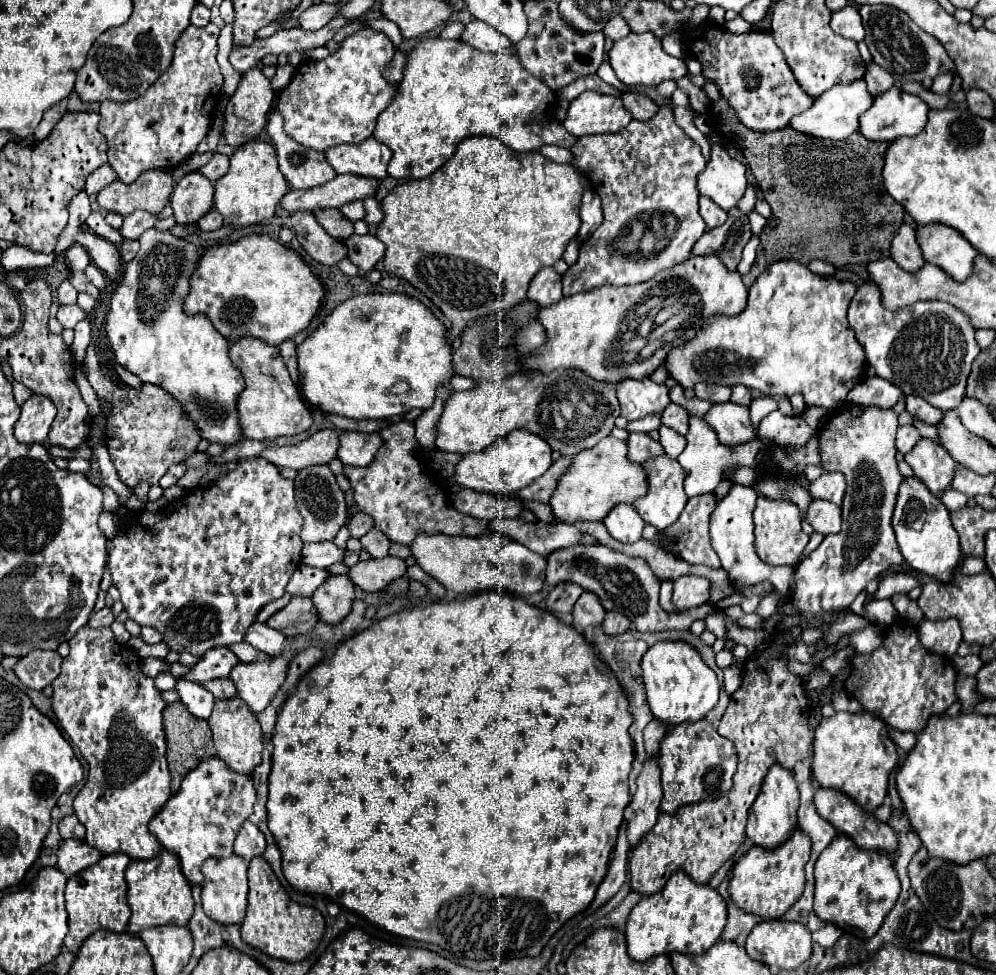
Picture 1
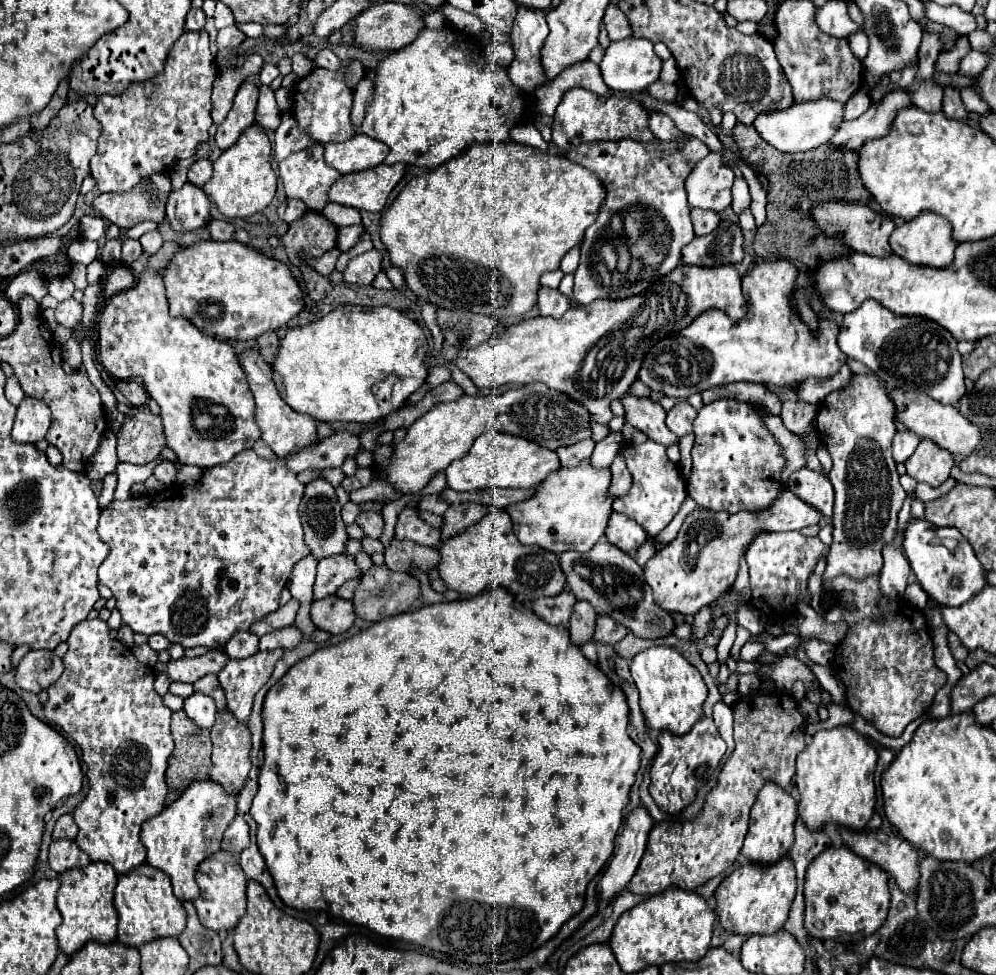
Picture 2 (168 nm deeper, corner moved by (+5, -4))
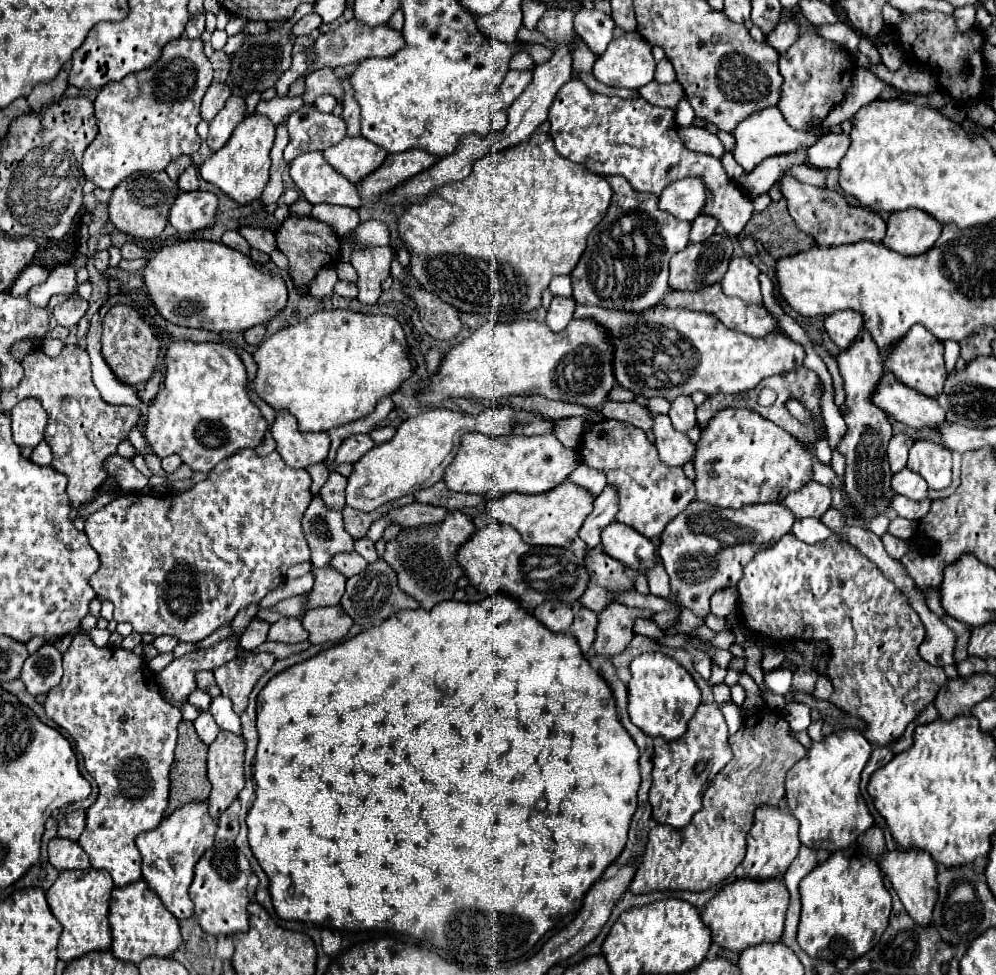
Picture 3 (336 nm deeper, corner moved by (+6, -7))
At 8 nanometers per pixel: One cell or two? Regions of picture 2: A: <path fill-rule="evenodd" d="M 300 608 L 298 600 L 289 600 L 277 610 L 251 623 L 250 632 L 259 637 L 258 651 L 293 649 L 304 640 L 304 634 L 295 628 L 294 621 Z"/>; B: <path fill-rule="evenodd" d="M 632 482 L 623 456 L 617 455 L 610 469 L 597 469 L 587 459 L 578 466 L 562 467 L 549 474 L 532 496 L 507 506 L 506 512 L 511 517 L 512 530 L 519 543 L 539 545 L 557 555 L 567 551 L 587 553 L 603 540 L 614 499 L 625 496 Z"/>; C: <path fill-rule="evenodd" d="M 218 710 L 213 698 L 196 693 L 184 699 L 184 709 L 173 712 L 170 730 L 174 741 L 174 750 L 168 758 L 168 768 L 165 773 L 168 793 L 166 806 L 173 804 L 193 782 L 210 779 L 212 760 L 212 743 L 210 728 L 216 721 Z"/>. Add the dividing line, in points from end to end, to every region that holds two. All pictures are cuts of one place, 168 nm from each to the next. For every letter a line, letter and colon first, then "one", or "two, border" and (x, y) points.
A: two, border (293, 625), (279, 627), (259, 637)
B: two, border (610, 469), (607, 494), (613, 499)
C: two, border (184, 709), (186, 715), (196, 725), (209, 729)

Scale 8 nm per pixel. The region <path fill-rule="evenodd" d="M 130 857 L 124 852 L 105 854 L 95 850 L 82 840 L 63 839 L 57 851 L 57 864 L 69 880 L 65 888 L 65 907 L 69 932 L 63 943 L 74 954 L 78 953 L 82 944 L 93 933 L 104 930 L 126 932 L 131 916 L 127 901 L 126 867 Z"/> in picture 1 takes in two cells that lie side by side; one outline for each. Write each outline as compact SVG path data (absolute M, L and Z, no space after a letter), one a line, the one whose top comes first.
M63 839L58 847L55 867L58 867L70 879L84 868L96 864L102 856L102 852L89 846L84 839Z
M124 852L108 853L96 864L84 868L68 880L65 888L65 907L69 932L63 947L76 954L86 938L97 931L104 929L120 933L128 930L131 910L127 901L125 873L130 861L130 857Z

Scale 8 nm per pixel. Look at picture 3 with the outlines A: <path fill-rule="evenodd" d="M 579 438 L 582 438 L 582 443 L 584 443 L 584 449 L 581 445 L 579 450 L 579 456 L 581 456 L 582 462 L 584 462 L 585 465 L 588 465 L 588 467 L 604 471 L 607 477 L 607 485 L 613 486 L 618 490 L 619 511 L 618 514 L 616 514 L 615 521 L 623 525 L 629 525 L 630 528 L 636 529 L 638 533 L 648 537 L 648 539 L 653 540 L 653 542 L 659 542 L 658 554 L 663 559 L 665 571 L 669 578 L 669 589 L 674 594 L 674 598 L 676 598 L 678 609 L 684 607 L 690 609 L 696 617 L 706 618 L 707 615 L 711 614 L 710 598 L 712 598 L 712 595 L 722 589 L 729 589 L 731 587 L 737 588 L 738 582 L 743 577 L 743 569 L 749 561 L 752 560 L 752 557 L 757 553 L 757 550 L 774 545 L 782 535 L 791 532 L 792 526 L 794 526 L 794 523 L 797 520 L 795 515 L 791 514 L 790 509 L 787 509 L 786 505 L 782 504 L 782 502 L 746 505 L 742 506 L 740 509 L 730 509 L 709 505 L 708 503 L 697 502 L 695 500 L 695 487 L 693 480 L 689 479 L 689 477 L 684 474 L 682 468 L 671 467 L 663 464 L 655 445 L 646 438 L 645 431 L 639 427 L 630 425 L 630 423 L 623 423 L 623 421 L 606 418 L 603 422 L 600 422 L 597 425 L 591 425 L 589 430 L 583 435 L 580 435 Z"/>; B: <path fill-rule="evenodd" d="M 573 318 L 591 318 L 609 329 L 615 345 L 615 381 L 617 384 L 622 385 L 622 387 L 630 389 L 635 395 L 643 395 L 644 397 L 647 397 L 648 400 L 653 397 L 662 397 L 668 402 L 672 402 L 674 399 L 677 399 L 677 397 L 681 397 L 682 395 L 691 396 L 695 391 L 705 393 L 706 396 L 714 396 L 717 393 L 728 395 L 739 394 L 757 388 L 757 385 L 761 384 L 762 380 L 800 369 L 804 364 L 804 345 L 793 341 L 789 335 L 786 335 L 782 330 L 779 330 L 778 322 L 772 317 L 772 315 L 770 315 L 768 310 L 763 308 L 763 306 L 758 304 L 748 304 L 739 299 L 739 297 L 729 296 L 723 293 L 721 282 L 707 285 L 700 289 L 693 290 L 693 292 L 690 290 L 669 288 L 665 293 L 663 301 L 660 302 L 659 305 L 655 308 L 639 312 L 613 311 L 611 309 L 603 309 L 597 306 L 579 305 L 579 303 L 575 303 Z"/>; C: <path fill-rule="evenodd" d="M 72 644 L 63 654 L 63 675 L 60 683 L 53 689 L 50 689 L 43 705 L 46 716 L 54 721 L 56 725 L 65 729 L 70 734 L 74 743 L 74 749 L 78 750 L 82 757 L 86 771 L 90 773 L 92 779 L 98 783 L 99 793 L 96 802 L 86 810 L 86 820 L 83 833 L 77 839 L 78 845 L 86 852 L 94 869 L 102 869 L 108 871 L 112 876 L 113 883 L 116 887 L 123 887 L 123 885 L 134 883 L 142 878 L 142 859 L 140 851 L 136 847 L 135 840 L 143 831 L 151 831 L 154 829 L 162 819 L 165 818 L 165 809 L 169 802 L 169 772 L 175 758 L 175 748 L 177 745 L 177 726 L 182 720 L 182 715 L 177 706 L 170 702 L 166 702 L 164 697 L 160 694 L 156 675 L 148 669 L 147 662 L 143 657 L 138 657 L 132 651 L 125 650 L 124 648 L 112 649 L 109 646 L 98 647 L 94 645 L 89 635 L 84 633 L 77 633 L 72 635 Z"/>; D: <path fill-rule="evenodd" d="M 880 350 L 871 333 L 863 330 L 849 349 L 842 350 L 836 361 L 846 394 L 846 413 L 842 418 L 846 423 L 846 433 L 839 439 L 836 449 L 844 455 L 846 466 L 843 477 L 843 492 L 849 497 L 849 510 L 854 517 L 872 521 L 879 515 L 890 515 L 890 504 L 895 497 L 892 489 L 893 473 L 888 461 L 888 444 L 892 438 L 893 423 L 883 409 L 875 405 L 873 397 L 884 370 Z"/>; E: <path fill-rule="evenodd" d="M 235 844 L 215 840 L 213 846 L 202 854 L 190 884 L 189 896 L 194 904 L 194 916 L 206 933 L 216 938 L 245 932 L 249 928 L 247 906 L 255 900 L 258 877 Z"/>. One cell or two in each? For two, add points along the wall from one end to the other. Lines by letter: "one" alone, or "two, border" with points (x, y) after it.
A: two, border (695, 500), (692, 500), (662, 530), (658, 540)
B: two, border (656, 307), (681, 307), (710, 312), (732, 331), (752, 336), (762, 336), (778, 330)
C: one
D: one
E: one

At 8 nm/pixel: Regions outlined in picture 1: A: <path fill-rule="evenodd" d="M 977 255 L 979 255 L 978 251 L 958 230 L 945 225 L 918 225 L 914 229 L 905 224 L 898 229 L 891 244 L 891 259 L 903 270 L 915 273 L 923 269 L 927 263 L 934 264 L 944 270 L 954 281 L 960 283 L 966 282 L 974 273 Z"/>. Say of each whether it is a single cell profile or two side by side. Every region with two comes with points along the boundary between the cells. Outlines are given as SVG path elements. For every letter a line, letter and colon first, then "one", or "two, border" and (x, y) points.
A: two, border (915, 229), (915, 236), (927, 262)

